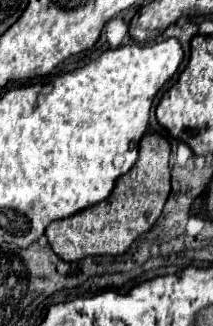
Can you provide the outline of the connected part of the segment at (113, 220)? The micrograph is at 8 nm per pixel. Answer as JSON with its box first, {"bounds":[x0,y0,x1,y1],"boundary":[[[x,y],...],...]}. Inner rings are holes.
{"bounds":[46,134,170,262],"boundary":[[[146,134],[140,142],[140,158],[136,166],[116,182],[112,198],[82,210],[66,220],[56,220],[46,228],[52,250],[66,262],[86,256],[120,256],[132,242],[148,232],[160,218],[170,196],[170,142],[160,134]]]}

